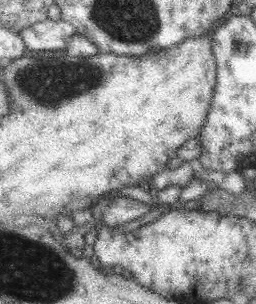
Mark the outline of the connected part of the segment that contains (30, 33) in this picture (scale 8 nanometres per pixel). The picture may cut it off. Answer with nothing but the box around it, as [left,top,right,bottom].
[20,18,79,52]

